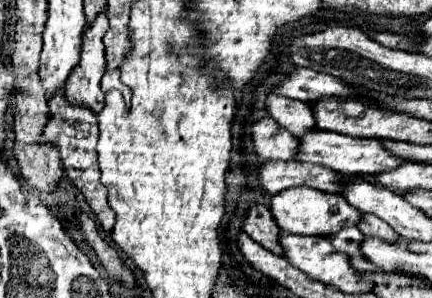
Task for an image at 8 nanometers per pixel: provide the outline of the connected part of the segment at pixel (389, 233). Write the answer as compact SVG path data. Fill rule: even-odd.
M362 213L364 219L360 219L358 223L358 229L364 233L364 235L372 235L372 237L380 237L384 241L396 241L398 235L396 231L386 223L382 221L380 217L376 215L368 215L368 213Z

